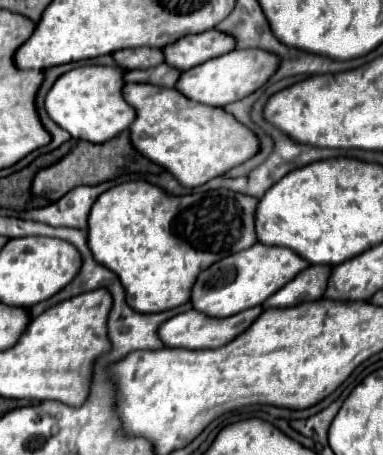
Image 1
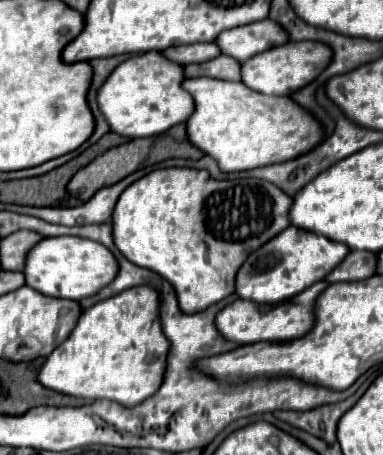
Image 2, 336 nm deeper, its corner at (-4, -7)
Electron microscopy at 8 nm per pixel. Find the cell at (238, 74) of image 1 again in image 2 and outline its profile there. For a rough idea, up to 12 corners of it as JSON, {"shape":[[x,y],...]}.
{"shape":[[318,41],[272,47],[240,63],[256,93],[292,95],[324,71]]}

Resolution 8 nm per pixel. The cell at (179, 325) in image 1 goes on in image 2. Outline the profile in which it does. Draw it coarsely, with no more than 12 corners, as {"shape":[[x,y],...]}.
{"shape":[[328,283],[272,307],[242,299],[216,315],[240,345],[298,339],[314,325],[314,301]]}

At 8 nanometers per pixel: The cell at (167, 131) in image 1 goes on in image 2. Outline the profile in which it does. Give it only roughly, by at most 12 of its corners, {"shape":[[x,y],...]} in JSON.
{"shape":[[184,79],[188,141],[220,171],[294,159],[322,139],[290,97]]}

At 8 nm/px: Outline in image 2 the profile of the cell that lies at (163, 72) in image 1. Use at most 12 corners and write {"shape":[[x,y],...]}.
{"shape":[[228,57],[186,65],[184,77],[240,81],[240,63]]}

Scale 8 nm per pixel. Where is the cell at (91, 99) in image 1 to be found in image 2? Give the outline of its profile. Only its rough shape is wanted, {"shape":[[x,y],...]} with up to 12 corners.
{"shape":[[122,61],[96,91],[110,131],[160,135],[192,113],[182,67]]}

